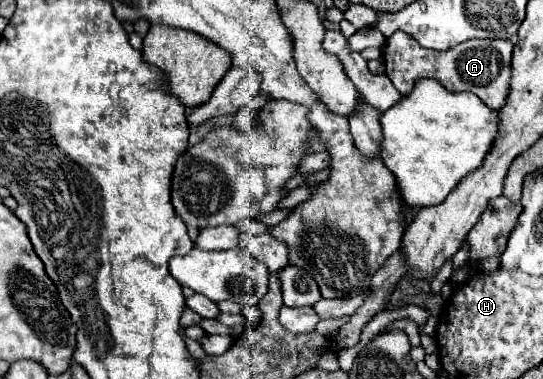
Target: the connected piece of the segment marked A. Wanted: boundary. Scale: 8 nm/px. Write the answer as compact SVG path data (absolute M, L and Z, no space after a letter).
M396 31L390 39L386 39L382 57L386 75L402 95L408 95L418 79L430 77L440 81L446 91L470 91L492 109L500 109L502 103L506 103L506 95L510 95L512 49L514 45L502 39L468 39L446 51L430 51L426 47L420 47L420 43L414 43L414 39L410 39L410 35L404 31Z

